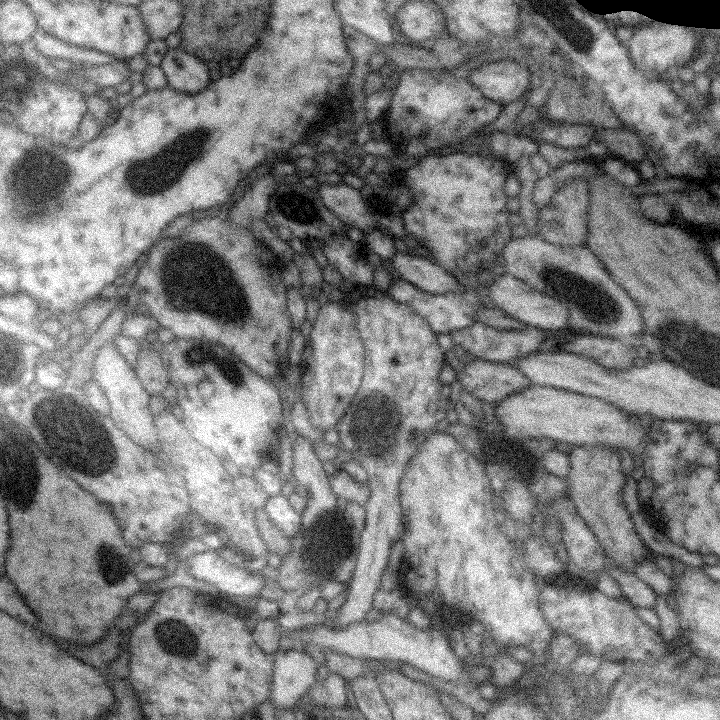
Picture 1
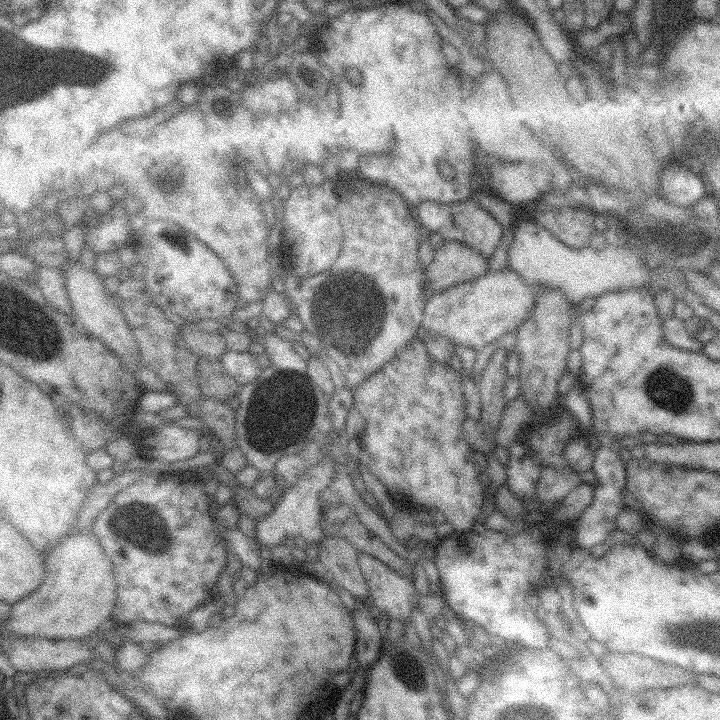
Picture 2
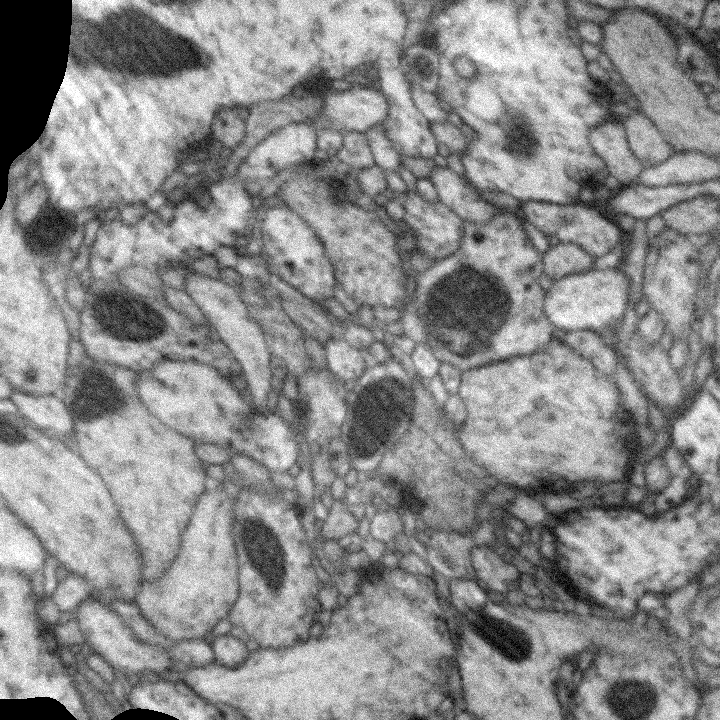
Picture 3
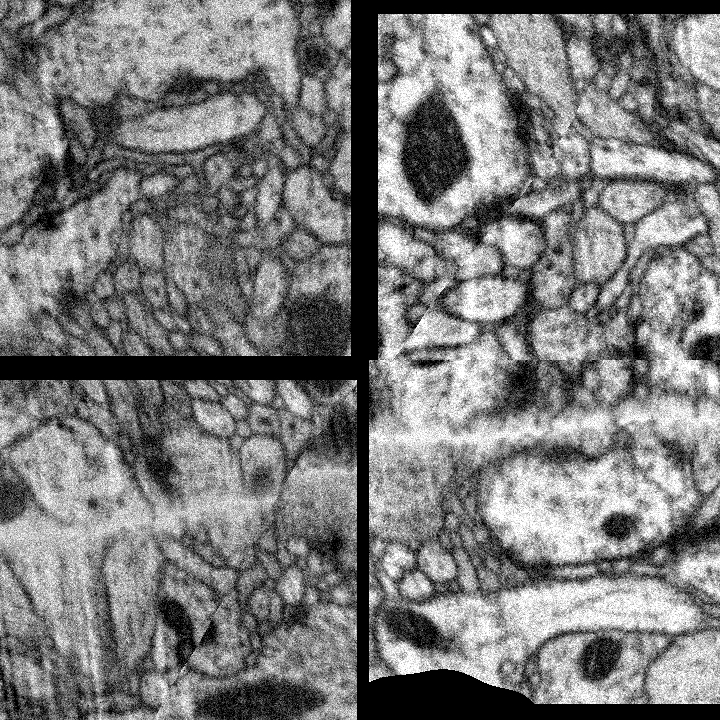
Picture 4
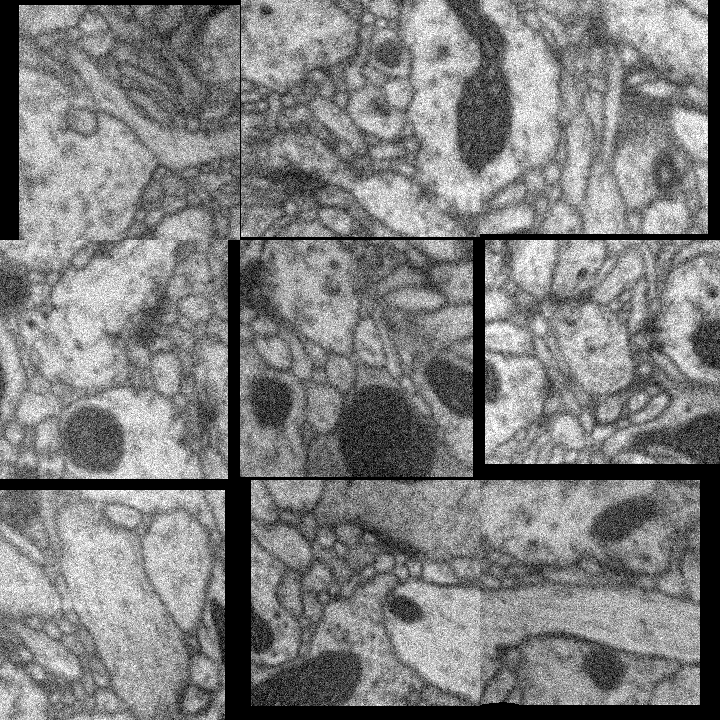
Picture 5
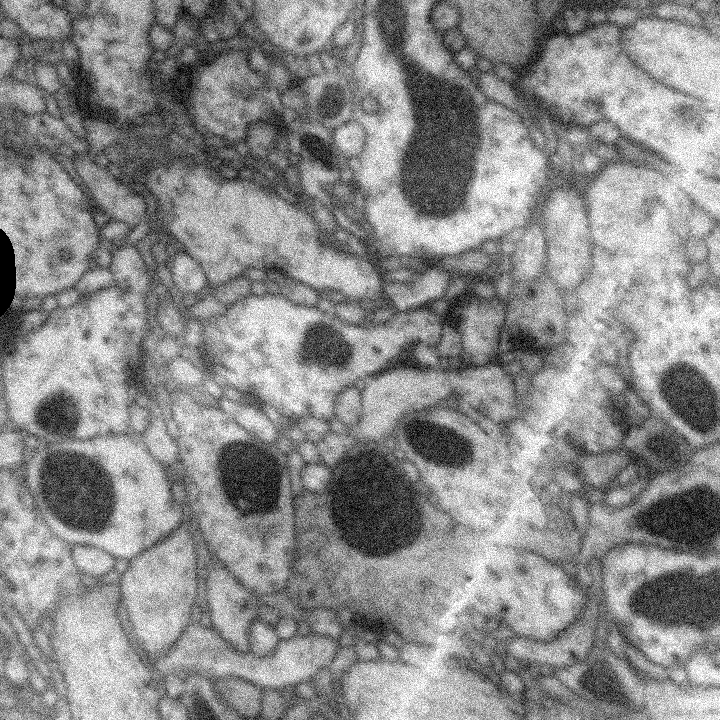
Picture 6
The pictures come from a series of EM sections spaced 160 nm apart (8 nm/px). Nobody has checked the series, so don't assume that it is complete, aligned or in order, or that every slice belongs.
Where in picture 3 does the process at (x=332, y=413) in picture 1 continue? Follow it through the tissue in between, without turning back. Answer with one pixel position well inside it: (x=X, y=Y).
(x=437, y=229)

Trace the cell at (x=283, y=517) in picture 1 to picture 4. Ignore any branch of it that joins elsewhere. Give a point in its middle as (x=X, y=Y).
(x=214, y=418)

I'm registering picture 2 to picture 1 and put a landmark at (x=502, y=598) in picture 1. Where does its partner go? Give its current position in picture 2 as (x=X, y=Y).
(x=450, y=485)

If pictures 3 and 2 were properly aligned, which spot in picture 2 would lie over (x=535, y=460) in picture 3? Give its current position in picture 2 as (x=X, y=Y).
(x=411, y=475)

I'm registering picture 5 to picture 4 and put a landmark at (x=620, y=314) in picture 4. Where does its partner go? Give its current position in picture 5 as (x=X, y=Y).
(x=639, y=312)

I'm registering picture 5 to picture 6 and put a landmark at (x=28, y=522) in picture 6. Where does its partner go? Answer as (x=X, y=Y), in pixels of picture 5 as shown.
(x=50, y=473)

